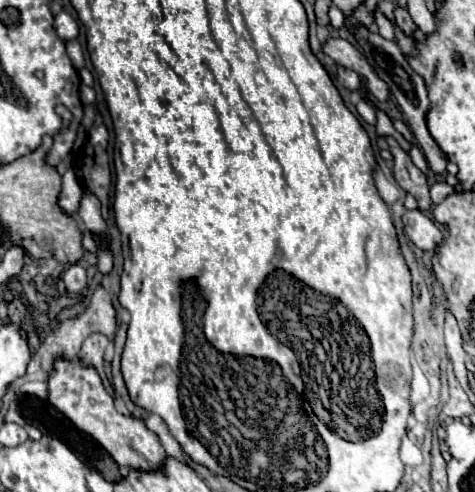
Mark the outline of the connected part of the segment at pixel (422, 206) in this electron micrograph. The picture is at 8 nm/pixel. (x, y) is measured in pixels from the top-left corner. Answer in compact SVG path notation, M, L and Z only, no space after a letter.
M384 137L382 145L394 155L394 167L392 169L394 169L396 183L406 193L416 197L420 211L428 211L432 207L432 201L430 201L430 195L428 195L428 183L426 183L424 173L412 163L410 155L396 143L396 139Z

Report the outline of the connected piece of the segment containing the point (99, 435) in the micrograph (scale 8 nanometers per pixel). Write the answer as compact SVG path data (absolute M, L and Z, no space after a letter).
M56 361L52 375L48 379L48 401L62 411L80 431L92 435L120 467L136 469L136 471L160 471L166 459L166 451L160 445L160 439L154 431L150 431L144 421L126 417L116 411L112 397L102 387L102 381L92 367L84 367L84 363L72 361Z

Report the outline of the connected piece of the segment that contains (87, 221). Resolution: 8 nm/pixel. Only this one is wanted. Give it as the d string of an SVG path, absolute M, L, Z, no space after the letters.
M82 191L82 197L80 197L80 207L78 207L78 217L82 219L82 223L94 231L94 233L108 233L106 229L106 223L100 215L100 201L96 195L92 195L90 191Z

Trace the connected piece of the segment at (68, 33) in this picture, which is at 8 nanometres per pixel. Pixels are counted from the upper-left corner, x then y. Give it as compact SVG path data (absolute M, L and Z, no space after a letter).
M60 11L54 17L54 29L62 41L70 41L78 37L78 23L66 11Z

